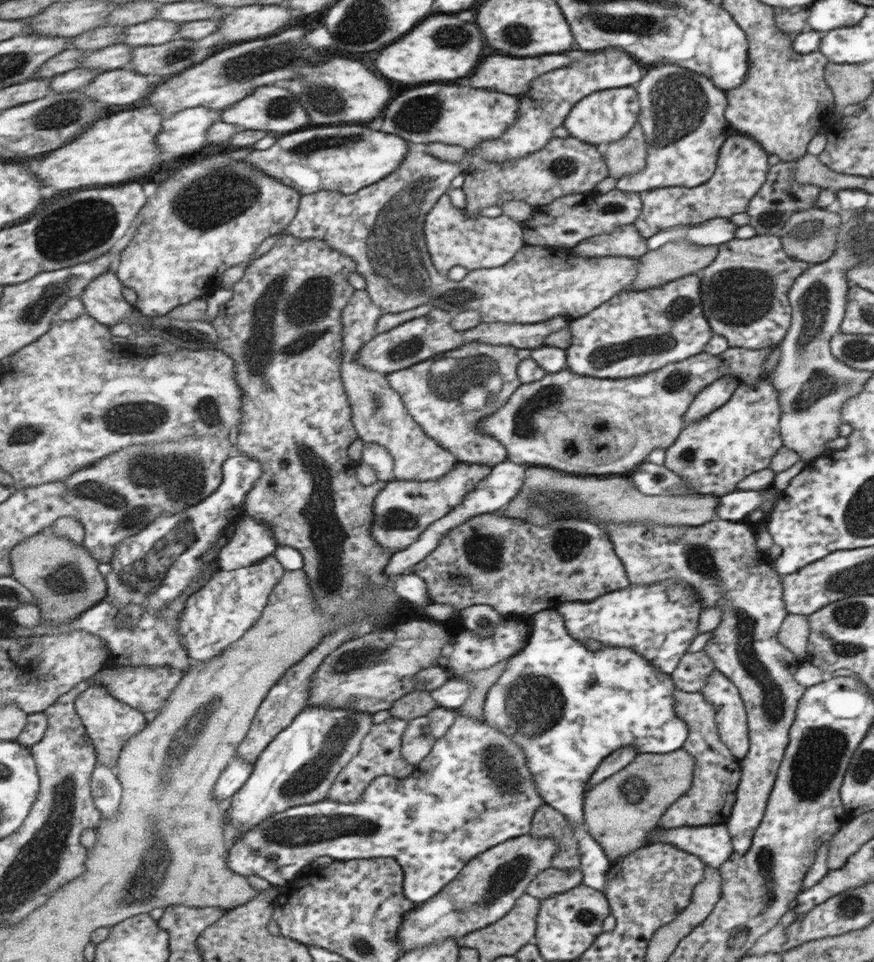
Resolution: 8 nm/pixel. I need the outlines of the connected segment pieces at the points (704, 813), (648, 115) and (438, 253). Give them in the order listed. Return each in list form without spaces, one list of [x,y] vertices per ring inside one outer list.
[[[676,690],[676,713],[689,725],[689,738],[684,749],[696,758],[691,788],[678,801],[673,802],[660,818],[660,827],[695,827],[704,825],[725,825],[733,812],[737,799],[737,786],[741,780],[741,763],[725,746],[719,734],[716,716],[717,707],[699,692]]]
[[[675,64],[650,68],[634,87],[641,103],[638,124],[642,127],[647,142],[646,166],[640,172],[617,179],[617,189],[641,194],[652,189],[672,186],[694,188],[704,184],[715,173],[720,148],[737,132],[725,118],[728,95],[712,79]]]
[[[448,194],[438,202],[438,206],[433,207],[434,210],[429,210],[430,218],[426,218],[426,242],[430,242],[434,266],[442,275],[447,275],[454,266],[476,271],[506,265],[526,245],[524,226],[509,216],[502,214],[490,218],[470,214],[466,209],[454,208]]]

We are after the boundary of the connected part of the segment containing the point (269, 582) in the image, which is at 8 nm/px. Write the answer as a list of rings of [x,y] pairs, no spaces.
[[[280,546],[276,555],[270,555],[254,566],[232,571],[218,571],[212,580],[202,587],[202,590],[188,598],[187,609],[182,615],[184,621],[181,622],[181,641],[185,643],[194,661],[201,662],[220,657],[226,649],[240,641],[261,620],[265,610],[270,606],[274,589],[280,584],[287,571],[302,570],[304,567],[305,556],[301,550],[293,546]]]

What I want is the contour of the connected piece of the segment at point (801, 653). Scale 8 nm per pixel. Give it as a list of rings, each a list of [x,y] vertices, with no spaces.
[[[788,614],[781,625],[780,641],[804,663],[809,660],[811,625],[806,615]]]

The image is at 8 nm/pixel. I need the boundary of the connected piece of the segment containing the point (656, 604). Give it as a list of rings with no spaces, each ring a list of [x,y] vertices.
[[[674,579],[660,581],[656,584],[632,584],[624,589],[615,590],[613,593],[604,594],[604,596],[590,601],[568,601],[561,603],[556,609],[565,617],[565,626],[569,634],[585,643],[588,639],[598,640],[605,646],[621,646],[622,648],[631,648],[638,654],[644,655],[649,662],[657,666],[658,670],[665,671],[666,674],[672,674],[673,670],[685,656],[692,640],[696,638],[698,632],[698,618],[700,618],[701,596],[690,586],[688,582],[677,583]]]

